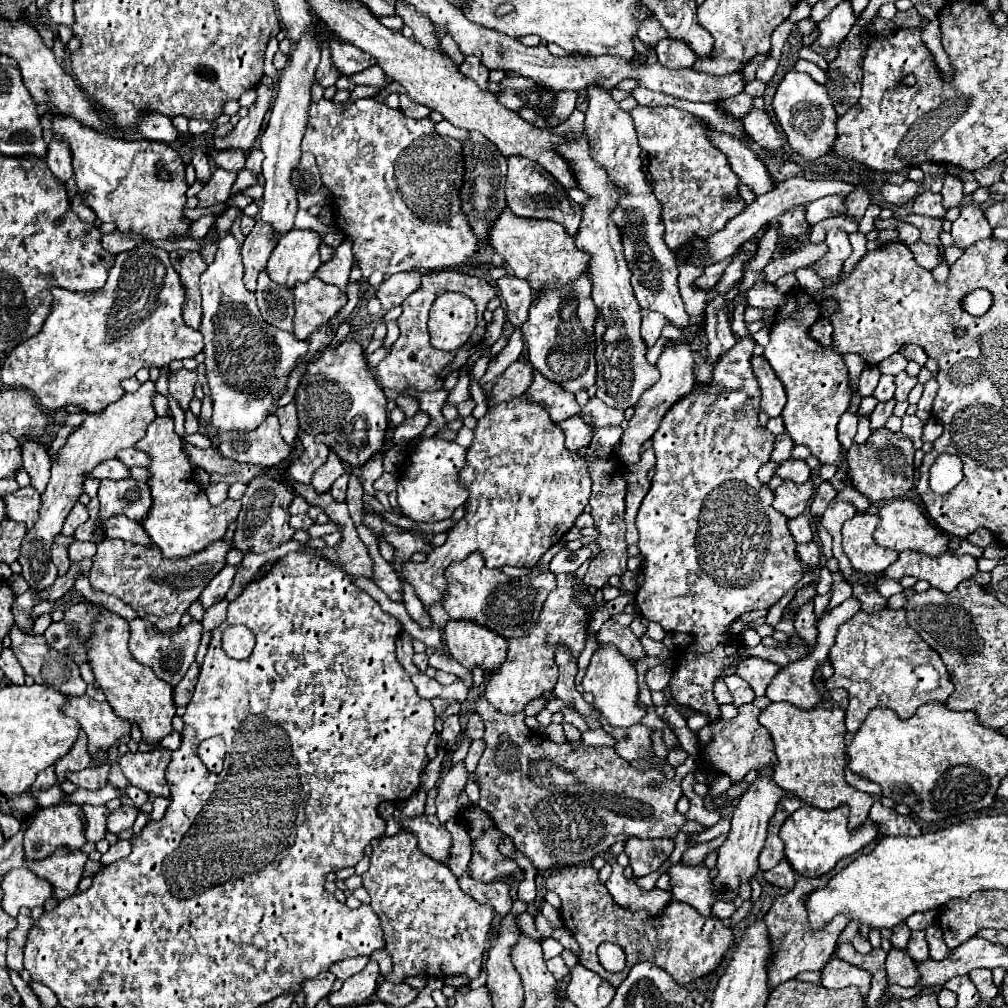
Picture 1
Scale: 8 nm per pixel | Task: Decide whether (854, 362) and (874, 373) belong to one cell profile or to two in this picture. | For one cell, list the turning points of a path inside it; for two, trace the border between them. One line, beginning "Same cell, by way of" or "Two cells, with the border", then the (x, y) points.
Two cells, with the border (860, 396), (860, 392), (858, 392), (858, 380), (860, 380), (860, 374), (862, 374), (862, 370), (864, 370), (864, 368), (867, 365)

